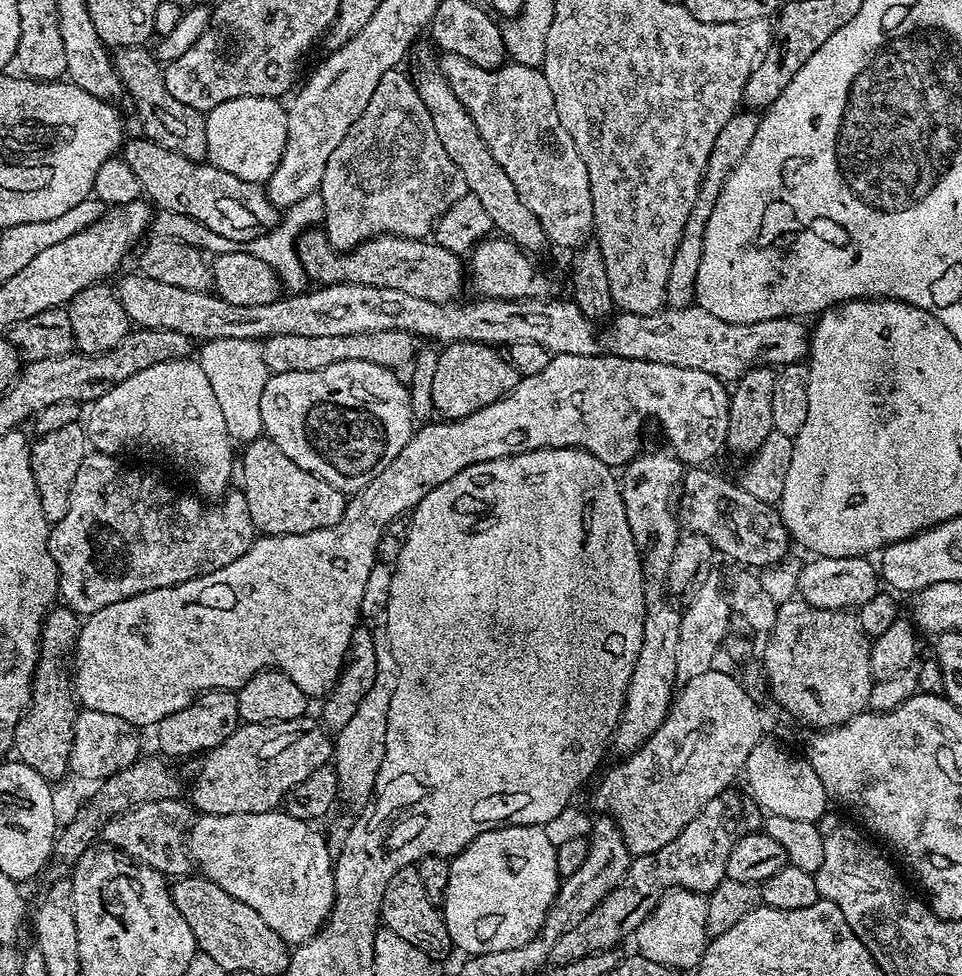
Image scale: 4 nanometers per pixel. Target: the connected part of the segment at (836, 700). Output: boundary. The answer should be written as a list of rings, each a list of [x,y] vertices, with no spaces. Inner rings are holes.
[[[799,598],[790,599],[781,603],[775,609],[776,625],[772,631],[767,633],[764,644],[764,672],[768,675],[768,688],[772,691],[772,696],[789,712],[792,716],[797,716],[804,724],[809,724],[812,730],[827,730],[829,728],[838,728],[841,724],[848,723],[849,720],[859,716],[861,712],[868,708],[868,699],[870,690],[874,683],[874,677],[870,666],[870,656],[872,654],[873,641],[864,633],[862,622],[855,611],[839,608],[838,610],[826,610],[818,606],[810,606],[805,600]]]

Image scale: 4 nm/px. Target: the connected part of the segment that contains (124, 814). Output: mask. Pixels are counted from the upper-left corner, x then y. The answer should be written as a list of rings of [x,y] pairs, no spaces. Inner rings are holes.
[[[180,798],[153,800],[113,815],[108,820],[107,843],[119,848],[123,855],[131,856],[137,862],[143,862],[157,870],[167,869],[167,864],[175,862],[176,855],[180,852],[180,844],[182,848],[186,840],[185,828],[190,820],[189,805],[184,805],[182,801]]]

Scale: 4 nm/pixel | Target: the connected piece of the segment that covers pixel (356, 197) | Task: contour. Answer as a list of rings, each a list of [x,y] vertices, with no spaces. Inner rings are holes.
[[[395,67],[387,70],[386,74],[382,75],[377,89],[372,93],[365,109],[362,110],[360,116],[350,126],[345,137],[335,147],[329,161],[326,162],[325,173],[322,174],[318,193],[324,200],[324,225],[326,224],[324,232],[328,238],[328,243],[337,251],[349,251],[359,245],[365,238],[376,235],[391,234],[393,236],[427,237],[433,231],[436,221],[439,220],[443,212],[460,196],[469,195],[466,178],[463,177],[462,170],[455,164],[453,158],[450,158],[446,147],[442,146],[439,133],[435,130],[433,116],[426,108],[422,98],[420,98],[417,85],[413,82],[411,84],[400,72],[402,72],[401,69]]]

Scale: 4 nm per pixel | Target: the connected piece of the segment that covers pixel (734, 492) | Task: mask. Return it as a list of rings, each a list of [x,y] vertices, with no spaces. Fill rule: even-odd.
[[[704,466],[689,467],[684,473],[682,488],[685,495],[690,496],[688,520],[686,516],[687,525],[689,522],[691,526],[689,529],[711,541],[713,548],[721,555],[737,557],[746,564],[758,566],[760,570],[779,564],[787,557],[788,544],[791,545],[792,538],[783,516],[775,505],[762,502],[760,498],[746,491],[743,485],[734,484]]]

